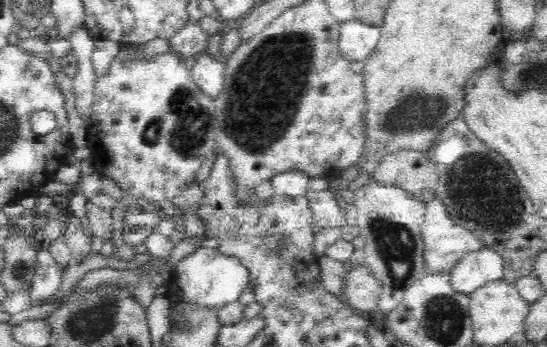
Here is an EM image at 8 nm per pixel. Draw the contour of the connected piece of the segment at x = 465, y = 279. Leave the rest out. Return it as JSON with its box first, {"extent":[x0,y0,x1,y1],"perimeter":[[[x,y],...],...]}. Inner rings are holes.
{"extent":[449,247,504,294],"perimeter":[[[480,247],[466,253],[449,271],[452,288],[470,294],[482,285],[503,278],[504,259],[496,250]]]}

